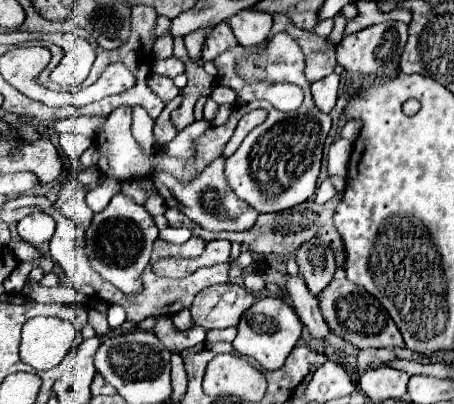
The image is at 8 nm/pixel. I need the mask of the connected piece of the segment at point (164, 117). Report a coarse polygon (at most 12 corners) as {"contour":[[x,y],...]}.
{"contour":[[182,92],[166,104],[155,120],[153,132],[160,146],[177,131],[170,123],[172,110],[183,100]]}

